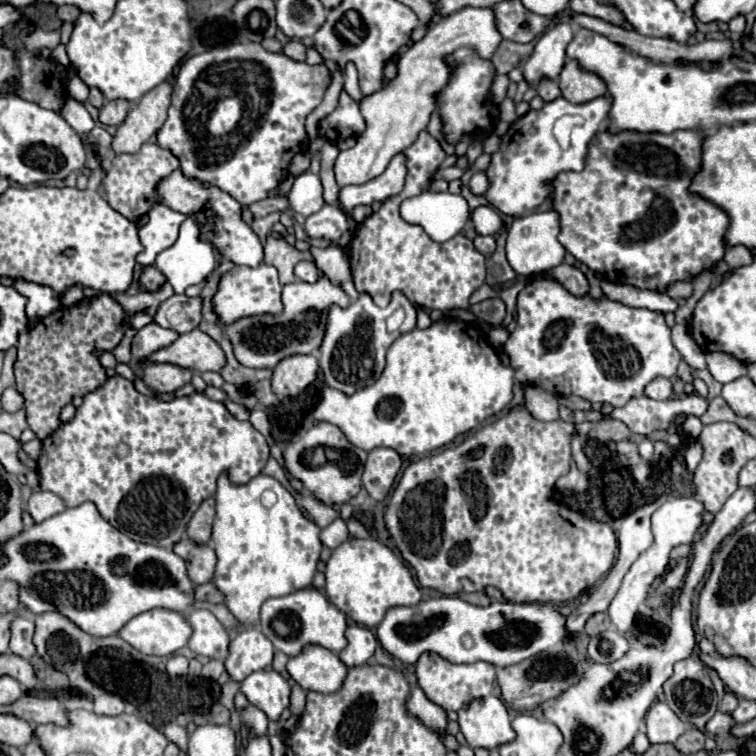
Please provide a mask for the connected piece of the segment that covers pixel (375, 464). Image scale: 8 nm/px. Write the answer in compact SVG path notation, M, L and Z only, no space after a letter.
M374 448L368 454L362 484L374 500L384 500L402 466L402 458L392 448Z

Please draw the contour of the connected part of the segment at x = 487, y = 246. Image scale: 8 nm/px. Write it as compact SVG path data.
M476 236L474 238L474 246L484 256L490 256L496 250L496 240L494 240L494 236Z

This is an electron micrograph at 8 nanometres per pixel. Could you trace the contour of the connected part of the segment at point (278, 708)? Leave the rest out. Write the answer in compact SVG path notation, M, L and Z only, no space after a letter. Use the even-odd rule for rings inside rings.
M276 670L252 672L242 682L242 692L252 706L268 716L268 720L278 720L290 704L290 684Z

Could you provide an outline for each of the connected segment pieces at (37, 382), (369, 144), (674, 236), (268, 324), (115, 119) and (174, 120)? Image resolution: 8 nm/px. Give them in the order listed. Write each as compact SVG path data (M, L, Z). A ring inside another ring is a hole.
M102 292L90 296L88 302L62 306L44 318L32 320L28 328L18 336L18 358L14 364L16 388L26 400L24 408L26 408L28 426L30 430L36 432L40 440L50 436L60 426L58 414L66 404L70 404L76 396L86 396L88 392L94 392L106 384L108 376L106 376L106 368L100 364L100 354L112 352L120 344L126 332L126 322L128 322L128 314L122 308L122 304L112 294Z
M462 8L444 20L432 24L426 36L412 44L398 60L398 76L390 80L380 92L362 98L362 114L366 118L366 130L358 136L354 148L340 152L334 164L334 174L338 186L348 184L364 184L384 172L392 156L408 148L418 132L428 126L430 114L438 108L438 94L448 86L452 78L452 66L446 62L446 56L456 52L458 48L476 50L476 54L484 60L490 60L498 50L502 36L496 28L496 12L492 8Z
M692 130L674 134L598 132L590 142L586 168L582 172L562 172L554 180L552 208L560 214L560 244L582 264L608 280L656 292L664 292L672 282L692 280L704 268L710 270L726 252L724 232L728 228L728 216L704 198L690 192L686 194L694 174L700 170L700 144L702 134Z
M320 276L320 280L314 284L306 282L286 284L282 288L282 302L284 302L284 312L280 316L268 316L268 314L250 316L250 318L240 318L230 326L222 326L224 334L234 344L234 354L240 364L250 368L274 368L286 356L316 352L324 336L328 308L332 304L346 308L350 304L350 298L344 294L340 286L332 284L326 276Z
M108 100L100 110L100 122L118 126L126 118L130 108L132 108L132 102L128 100Z
M256 42L216 46L188 58L180 66L168 118L158 130L158 144L178 156L184 176L218 186L242 206L250 206L256 200L264 200L268 192L280 184L292 158L308 146L304 122L322 102L328 82L330 78L324 64L308 66L306 62L294 62L282 52L268 52Z

